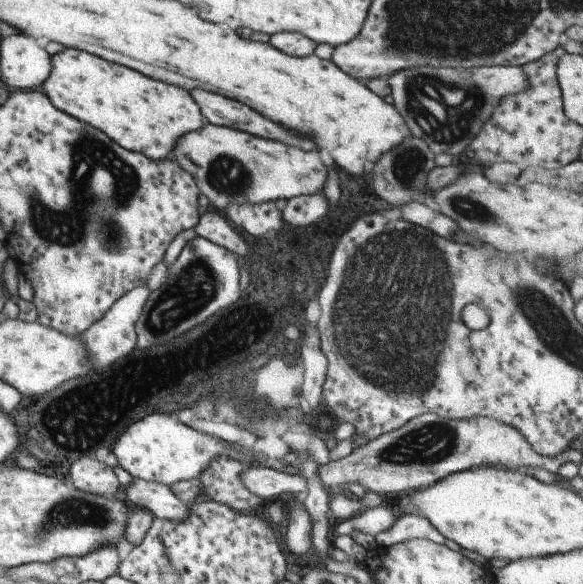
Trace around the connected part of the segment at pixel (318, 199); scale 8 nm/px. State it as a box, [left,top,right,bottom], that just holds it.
[280,191,328,230]

